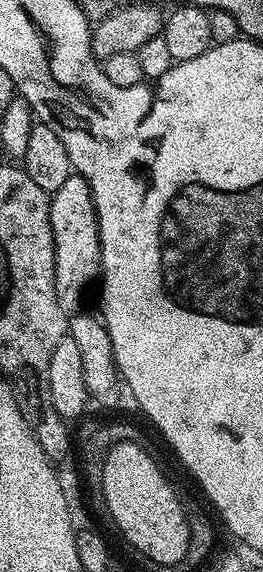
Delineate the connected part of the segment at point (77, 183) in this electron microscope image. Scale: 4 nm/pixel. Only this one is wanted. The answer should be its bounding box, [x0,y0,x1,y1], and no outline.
[50,175,101,309]

